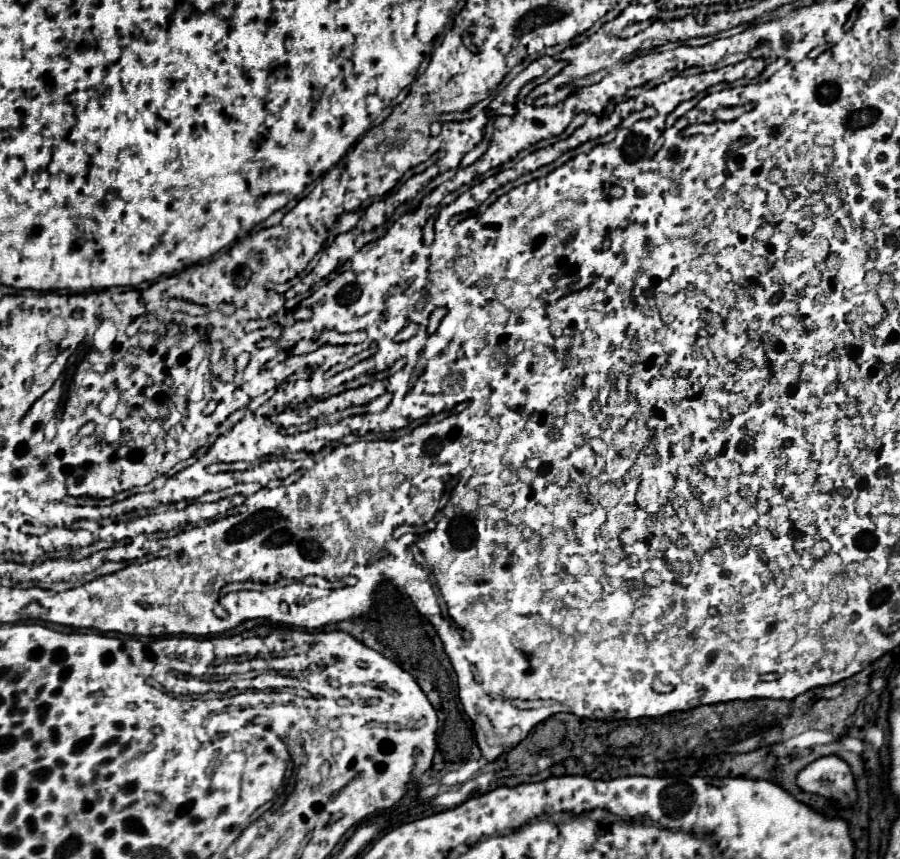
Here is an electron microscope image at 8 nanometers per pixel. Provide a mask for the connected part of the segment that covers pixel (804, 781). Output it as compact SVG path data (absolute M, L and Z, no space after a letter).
M837 755L813 761L798 773L796 783L803 791L827 797L843 809L857 803L857 787L851 767Z

